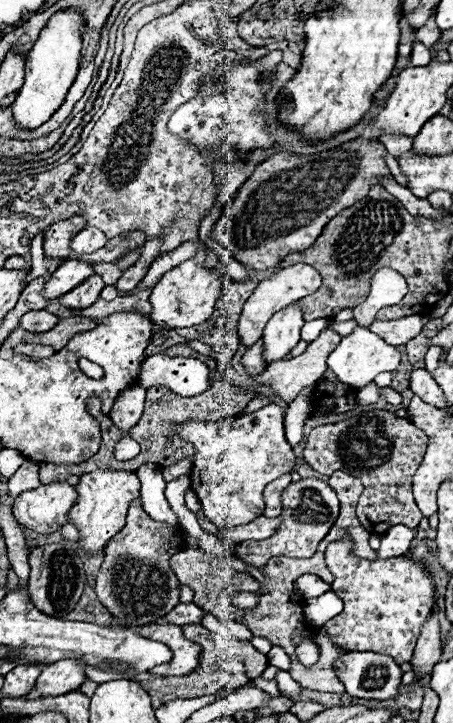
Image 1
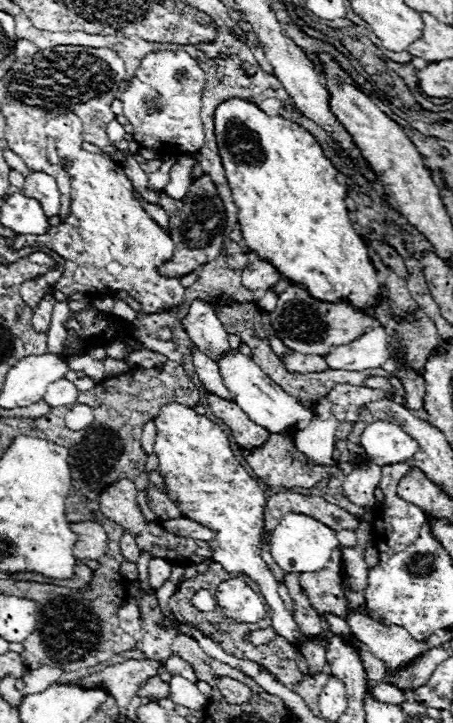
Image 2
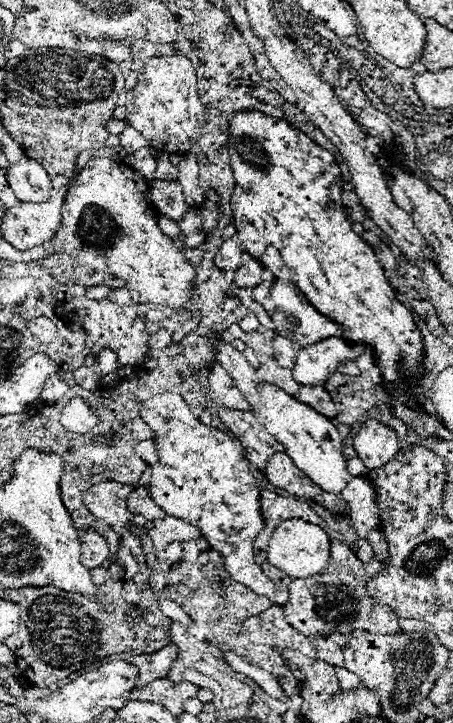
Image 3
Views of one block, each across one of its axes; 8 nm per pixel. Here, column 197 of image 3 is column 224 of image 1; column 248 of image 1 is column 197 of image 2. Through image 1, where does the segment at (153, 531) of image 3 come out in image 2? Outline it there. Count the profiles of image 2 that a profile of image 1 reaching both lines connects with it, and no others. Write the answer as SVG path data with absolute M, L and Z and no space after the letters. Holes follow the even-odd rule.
M190 518L166 520L166 522L162 522L162 526L164 526L168 532L172 532L172 534L176 534L176 536L184 536L184 538L194 538L194 540L204 540L204 542L208 542L208 540L214 538L214 530L210 530L210 528L194 522L194 520L190 520Z

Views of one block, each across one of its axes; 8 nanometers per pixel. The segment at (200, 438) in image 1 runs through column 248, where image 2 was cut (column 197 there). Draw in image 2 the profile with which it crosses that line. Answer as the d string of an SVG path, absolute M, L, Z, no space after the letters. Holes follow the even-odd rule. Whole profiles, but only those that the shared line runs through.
M172 402L160 410L154 422L158 430L154 454L158 456L158 470L164 476L170 498L182 506L182 512L186 512L184 516L216 532L214 540L208 542L212 548L212 560L222 564L226 572L244 572L256 580L272 612L272 628L292 644L300 646L306 638L292 614L284 608L284 602L278 596L278 582L260 558L260 532L264 526L262 510L266 500L262 488L234 458L228 436L206 416Z

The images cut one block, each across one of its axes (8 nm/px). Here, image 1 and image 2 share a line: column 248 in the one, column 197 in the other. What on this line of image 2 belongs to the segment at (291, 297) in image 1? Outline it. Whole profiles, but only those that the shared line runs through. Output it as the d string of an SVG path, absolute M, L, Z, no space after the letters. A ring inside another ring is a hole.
M202 298L192 300L188 314L180 322L180 328L212 360L216 360L220 354L230 350L230 344L226 340L228 332L218 320L214 306Z

